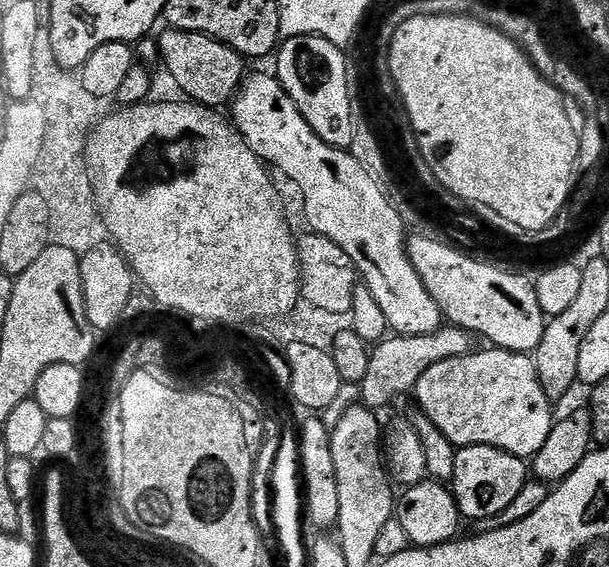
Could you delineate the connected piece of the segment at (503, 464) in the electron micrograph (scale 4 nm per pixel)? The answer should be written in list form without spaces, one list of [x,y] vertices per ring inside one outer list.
[[[463,446],[456,451],[451,489],[462,519],[480,520],[503,512],[519,495],[526,481],[527,462],[524,458],[517,458],[494,446]]]

